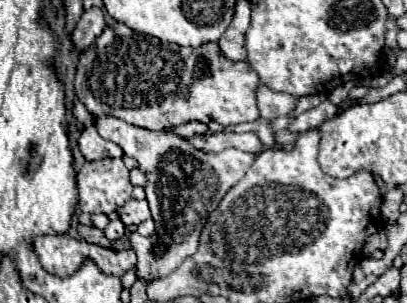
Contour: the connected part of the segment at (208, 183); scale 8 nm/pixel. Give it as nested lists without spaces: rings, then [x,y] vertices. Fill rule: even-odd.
[[[113,116],[95,118],[95,128],[105,140],[121,146],[125,156],[135,158],[139,168],[147,174],[145,192],[157,230],[155,236],[147,238],[145,242],[133,242],[133,250],[137,252],[137,278],[145,282],[165,278],[167,274],[175,272],[185,258],[195,254],[207,216],[215,210],[225,192],[243,178],[255,156],[237,148],[205,154],[193,148],[181,136],[129,126]]]

